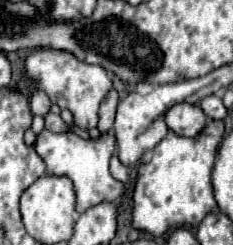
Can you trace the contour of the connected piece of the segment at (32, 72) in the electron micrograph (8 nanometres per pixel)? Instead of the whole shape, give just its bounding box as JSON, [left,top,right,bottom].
[25,48,113,130]

